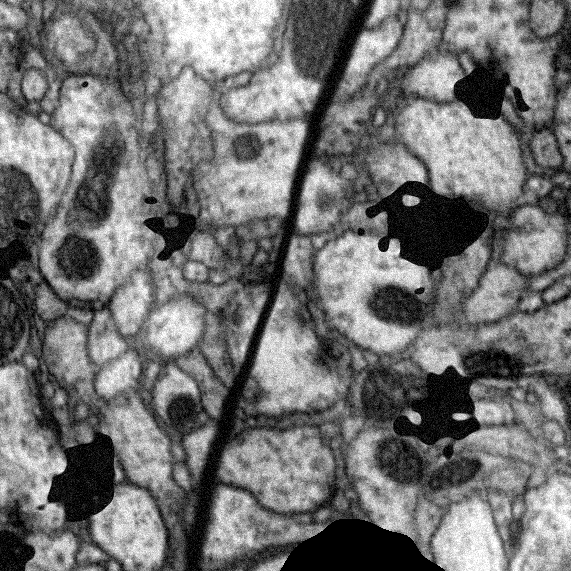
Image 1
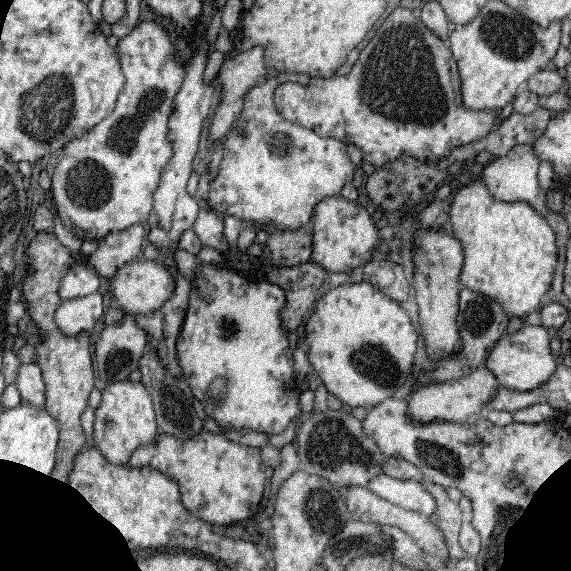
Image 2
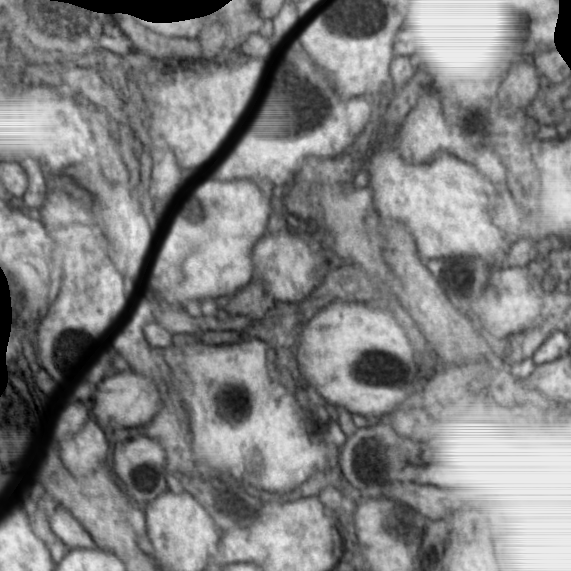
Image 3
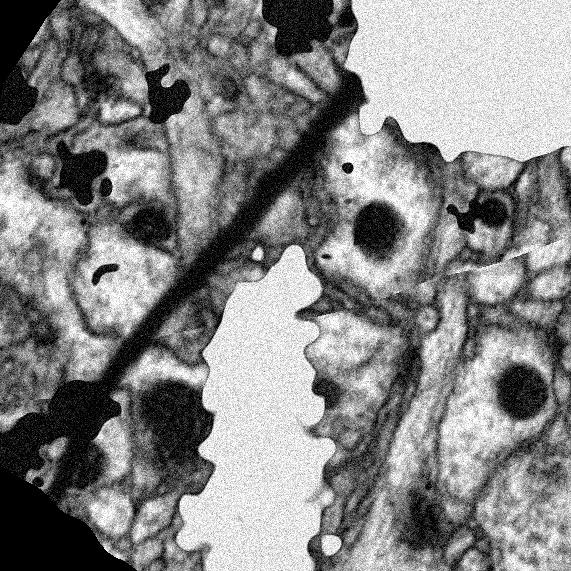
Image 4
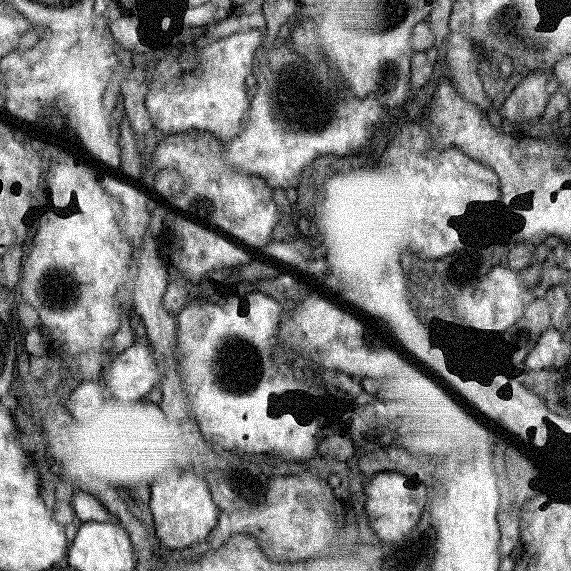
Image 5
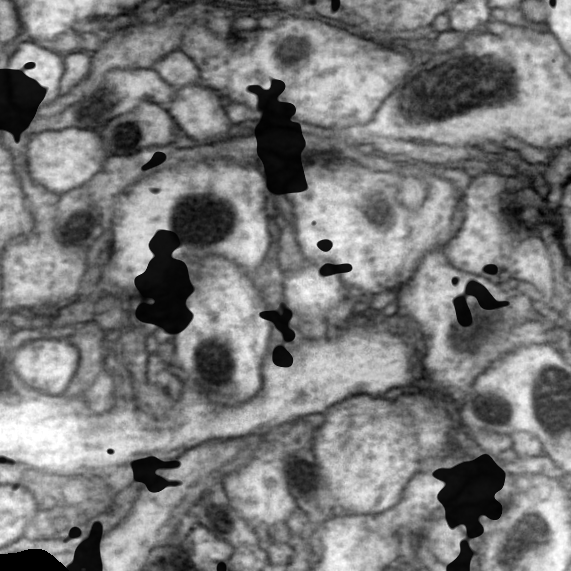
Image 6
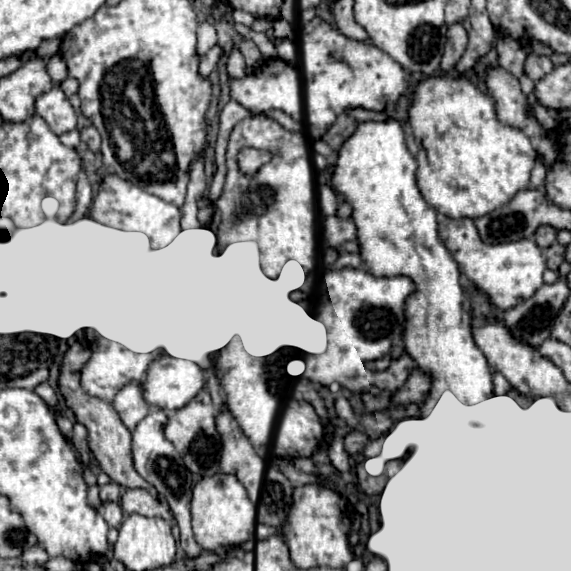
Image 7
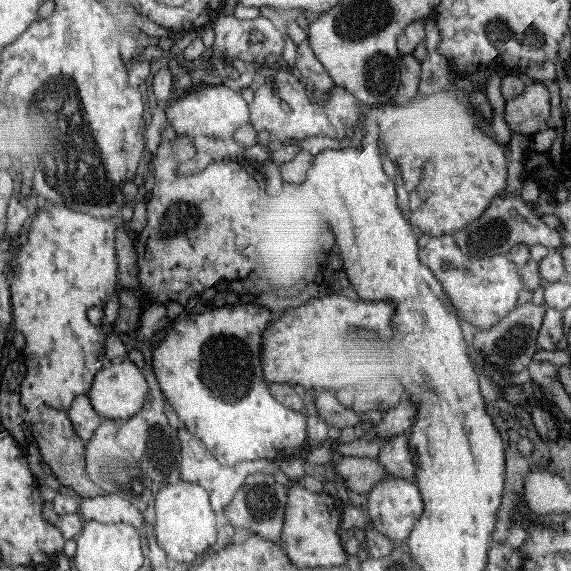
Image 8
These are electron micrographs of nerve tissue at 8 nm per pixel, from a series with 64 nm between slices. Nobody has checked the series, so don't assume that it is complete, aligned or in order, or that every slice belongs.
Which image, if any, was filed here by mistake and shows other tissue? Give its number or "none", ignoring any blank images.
none

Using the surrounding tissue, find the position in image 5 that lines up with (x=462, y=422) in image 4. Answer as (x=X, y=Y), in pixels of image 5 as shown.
(x=95, y=229)

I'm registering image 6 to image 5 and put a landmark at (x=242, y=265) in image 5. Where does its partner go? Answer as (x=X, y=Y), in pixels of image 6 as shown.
(x=296, y=234)

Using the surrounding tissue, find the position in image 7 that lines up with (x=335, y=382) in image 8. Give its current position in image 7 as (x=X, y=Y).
(x=348, y=384)

